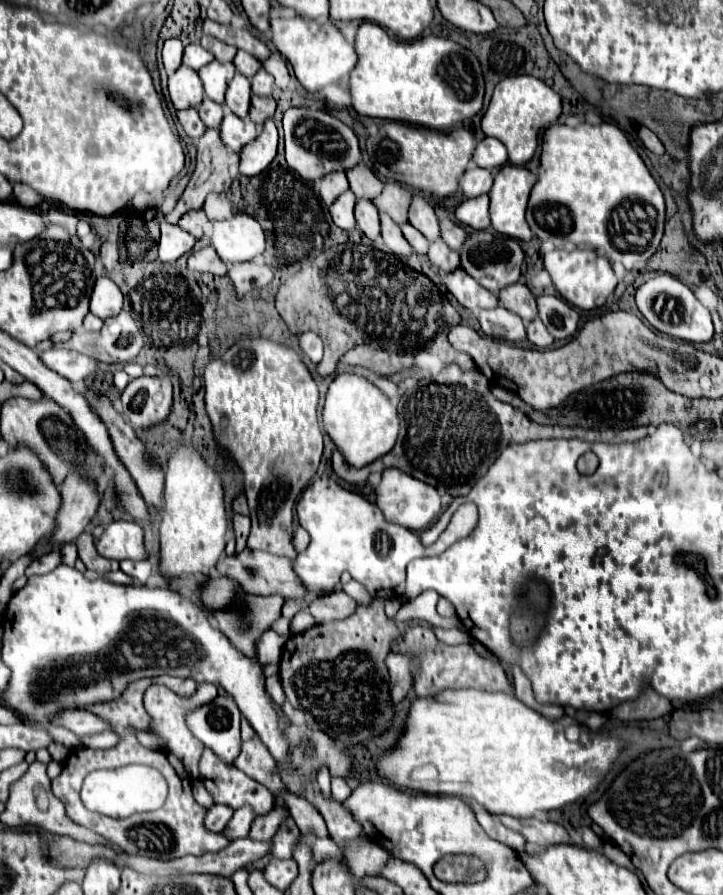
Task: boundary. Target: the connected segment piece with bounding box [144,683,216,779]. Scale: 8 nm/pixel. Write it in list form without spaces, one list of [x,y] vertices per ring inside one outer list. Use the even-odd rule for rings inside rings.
[[[210,683],[198,685],[196,693],[190,695],[190,699],[192,699],[190,705],[186,703],[186,697],[176,695],[174,691],[170,691],[170,689],[164,687],[164,685],[150,685],[148,691],[144,693],[144,707],[146,707],[146,711],[148,711],[150,719],[152,719],[152,733],[160,735],[160,737],[166,741],[166,749],[182,761],[184,769],[186,769],[188,775],[194,777],[194,779],[200,777],[198,763],[200,763],[200,755],[202,755],[202,751],[204,751],[204,745],[202,745],[198,739],[194,739],[194,737],[190,735],[188,727],[184,725],[184,711],[186,711],[186,709],[194,709],[196,705],[208,703],[208,701],[212,701],[214,697],[216,697],[216,687],[212,687]]]

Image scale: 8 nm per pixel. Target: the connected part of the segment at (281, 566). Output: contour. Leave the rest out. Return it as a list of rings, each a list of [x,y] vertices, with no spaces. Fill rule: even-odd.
[[[244,549],[242,553],[236,555],[226,555],[226,559],[220,559],[216,565],[218,573],[228,575],[230,579],[234,579],[238,585],[244,587],[244,591],[250,591],[252,595],[274,595],[280,593],[286,599],[288,597],[304,597],[306,591],[300,585],[300,579],[296,577],[296,573],[292,571],[292,561],[264,553],[264,551],[250,551]]]

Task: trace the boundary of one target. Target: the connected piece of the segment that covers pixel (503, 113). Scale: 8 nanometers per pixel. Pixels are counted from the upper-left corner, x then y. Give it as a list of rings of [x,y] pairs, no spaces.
[[[510,75],[496,85],[492,101],[482,117],[482,131],[488,137],[500,139],[508,149],[508,159],[514,165],[528,163],[538,147],[538,131],[556,123],[562,113],[562,99],[544,81],[532,75]]]

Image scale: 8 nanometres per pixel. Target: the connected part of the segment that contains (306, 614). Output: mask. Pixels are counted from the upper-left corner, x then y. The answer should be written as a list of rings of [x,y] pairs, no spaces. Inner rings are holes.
[[[306,609],[296,614],[296,619],[292,621],[290,627],[292,627],[296,633],[300,633],[300,631],[306,631],[308,627],[312,627],[312,625],[314,625],[314,618],[309,610]]]

